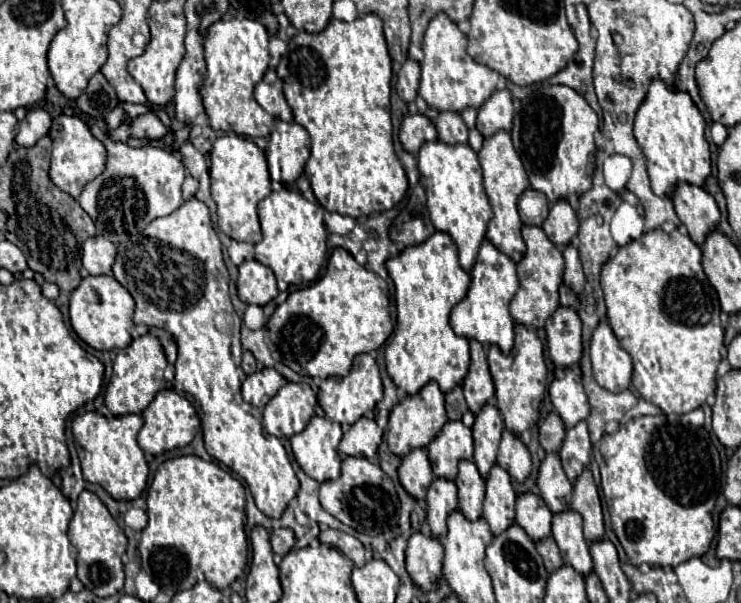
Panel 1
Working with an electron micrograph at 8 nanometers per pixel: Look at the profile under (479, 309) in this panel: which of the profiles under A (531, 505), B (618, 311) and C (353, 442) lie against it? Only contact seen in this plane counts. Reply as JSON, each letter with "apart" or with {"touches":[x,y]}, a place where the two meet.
{"A":"apart","B":"apart","C":"apart"}

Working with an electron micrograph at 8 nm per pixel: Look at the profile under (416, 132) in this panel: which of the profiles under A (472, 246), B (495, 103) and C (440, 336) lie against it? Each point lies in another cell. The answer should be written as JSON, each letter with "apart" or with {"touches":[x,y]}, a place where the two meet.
{"A":{"touches":[424,144]},"B":"apart","C":"apart"}

